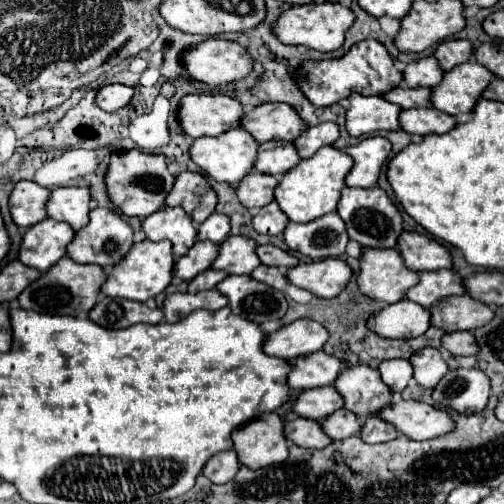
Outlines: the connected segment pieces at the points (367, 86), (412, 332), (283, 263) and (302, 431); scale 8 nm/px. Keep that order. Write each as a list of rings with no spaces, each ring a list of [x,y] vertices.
[[[362,40],[352,46],[352,50],[334,60],[306,60],[294,74],[294,80],[298,82],[300,90],[308,96],[308,100],[316,106],[330,106],[344,98],[348,98],[352,92],[358,92],[362,96],[370,94],[386,94],[392,88],[402,84],[402,72],[396,70],[394,58],[388,54],[384,44],[378,40]]]
[[[404,298],[374,314],[370,328],[384,338],[416,338],[430,328],[430,310]]]
[[[270,244],[258,246],[256,254],[258,254],[260,262],[266,264],[266,266],[280,266],[280,268],[294,268],[294,266],[298,266],[298,258],[296,256],[284,252],[284,250],[276,248],[276,246],[270,246]]]
[[[294,418],[284,426],[284,434],[290,442],[302,448],[326,448],[332,440],[324,434],[322,426],[310,418]]]

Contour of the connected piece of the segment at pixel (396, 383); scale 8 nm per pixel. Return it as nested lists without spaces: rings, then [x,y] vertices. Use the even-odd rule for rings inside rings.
[[[384,360],[380,364],[380,374],[384,384],[390,386],[392,392],[402,392],[408,384],[408,380],[412,378],[412,364],[410,360]]]

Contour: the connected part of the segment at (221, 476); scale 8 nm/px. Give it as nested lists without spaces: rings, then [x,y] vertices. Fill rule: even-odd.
[[[226,450],[220,452],[216,456],[212,456],[208,460],[208,464],[204,466],[204,476],[210,478],[214,484],[226,484],[228,480],[232,480],[236,476],[236,472],[240,470],[240,462],[236,458],[234,450]]]

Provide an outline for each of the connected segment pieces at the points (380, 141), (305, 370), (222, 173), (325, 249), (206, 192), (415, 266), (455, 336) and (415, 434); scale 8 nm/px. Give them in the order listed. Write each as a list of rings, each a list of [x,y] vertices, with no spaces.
[[[382,136],[366,138],[364,142],[346,150],[354,158],[354,168],[350,170],[346,184],[356,188],[374,188],[378,184],[380,170],[392,152],[390,140]]]
[[[314,352],[310,356],[302,356],[294,362],[292,372],[288,374],[288,384],[294,390],[308,390],[318,386],[330,386],[334,384],[336,376],[346,368],[348,364],[336,356],[330,356],[326,352]]]
[[[234,128],[216,138],[206,138],[206,136],[198,138],[190,148],[190,156],[214,180],[238,184],[246,174],[254,170],[254,162],[258,156],[258,142],[254,140],[252,134],[244,132],[244,128]]]
[[[332,212],[308,224],[290,222],[284,230],[284,240],[290,250],[320,260],[342,256],[346,252],[348,234],[342,218]]]
[[[180,172],[176,184],[166,198],[168,206],[182,206],[198,224],[202,224],[216,208],[218,196],[206,176],[198,172]]]
[[[404,232],[398,238],[398,246],[410,270],[422,272],[452,268],[452,254],[430,236],[418,232]]]
[[[452,332],[444,334],[442,346],[452,354],[452,356],[476,356],[480,350],[474,338],[474,332]]]
[[[396,398],[394,404],[384,408],[378,416],[394,424],[398,432],[410,436],[412,440],[430,440],[436,436],[444,436],[456,426],[446,410],[402,398]]]

